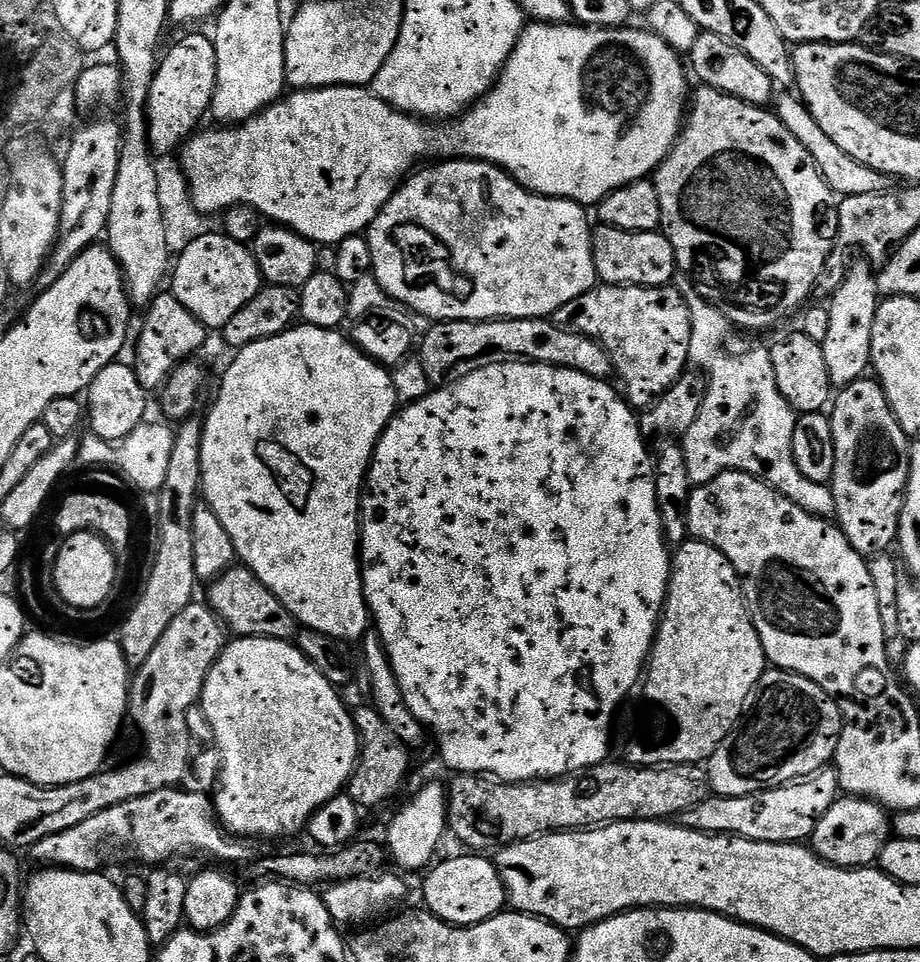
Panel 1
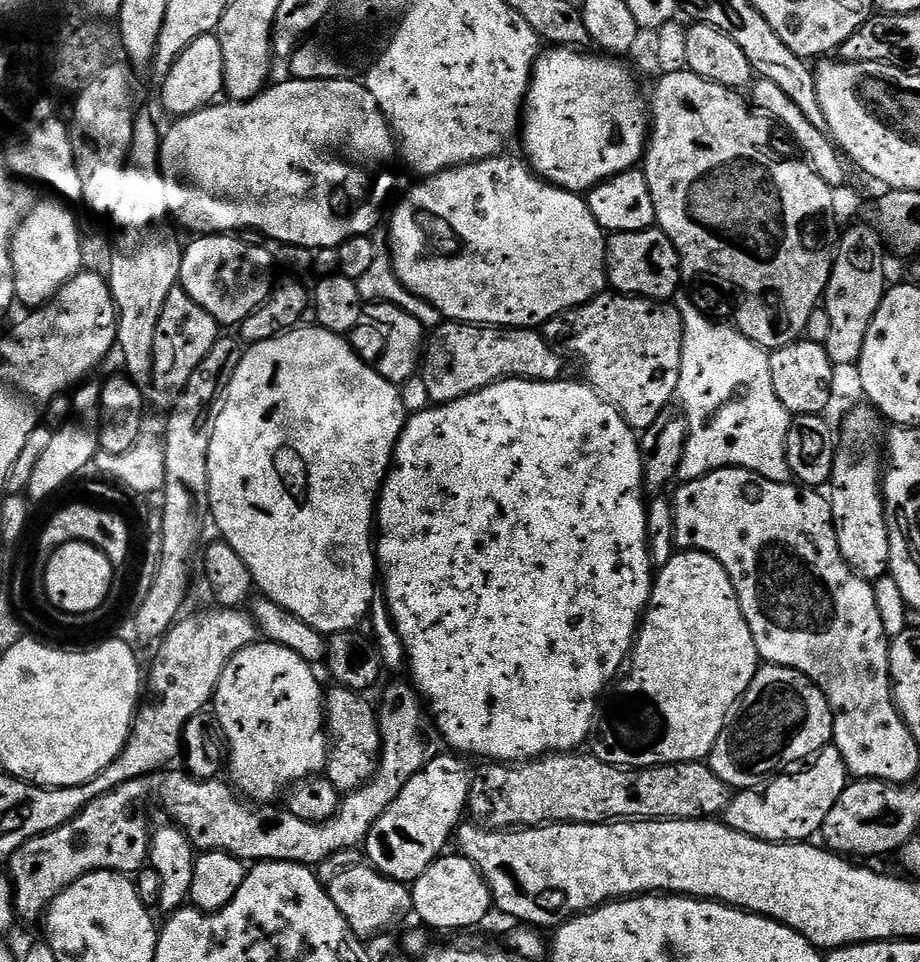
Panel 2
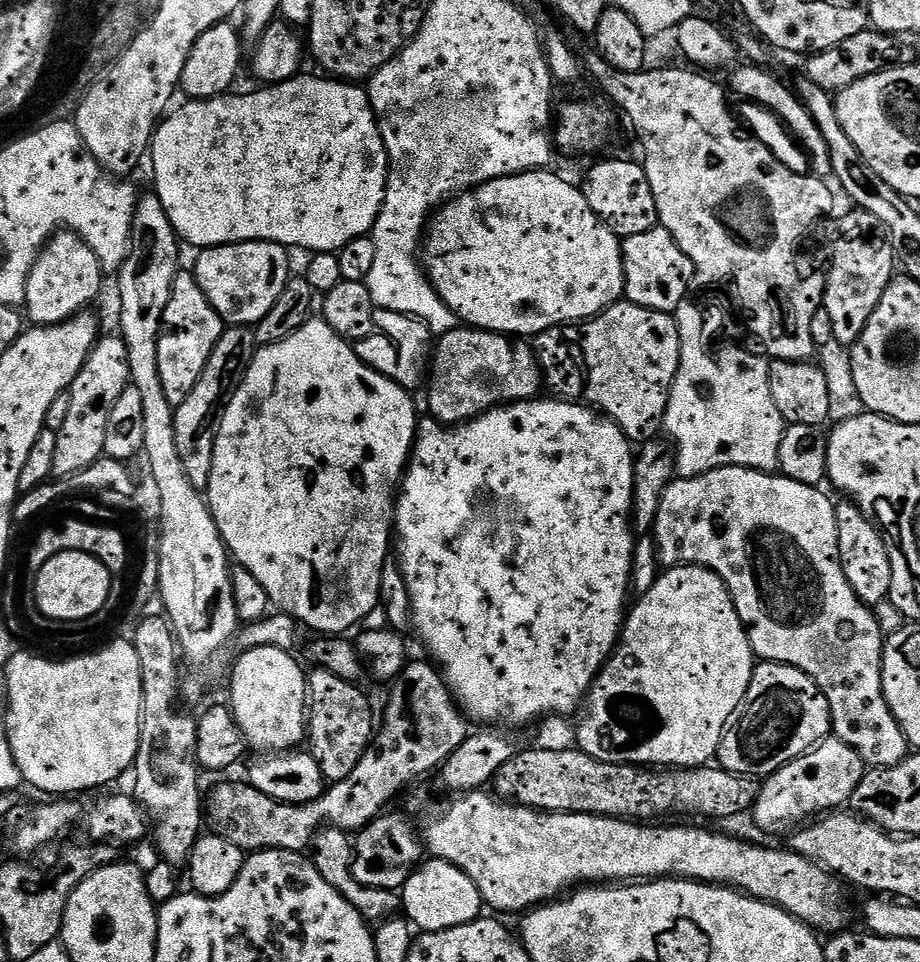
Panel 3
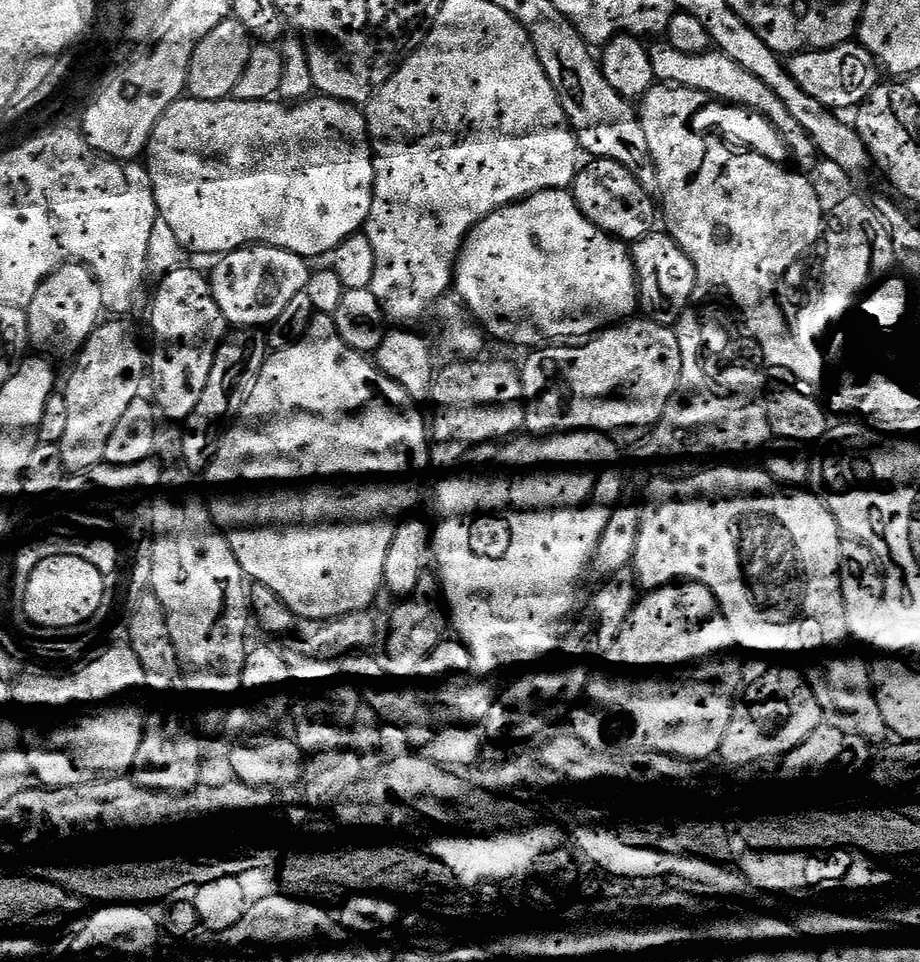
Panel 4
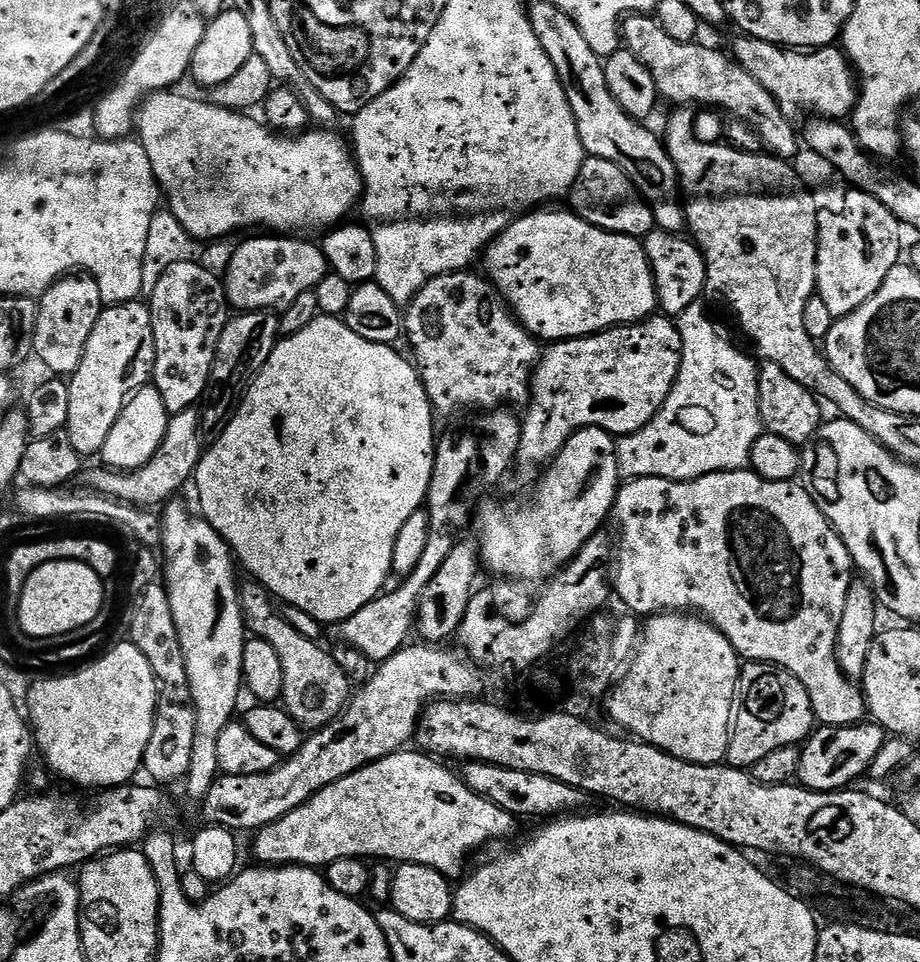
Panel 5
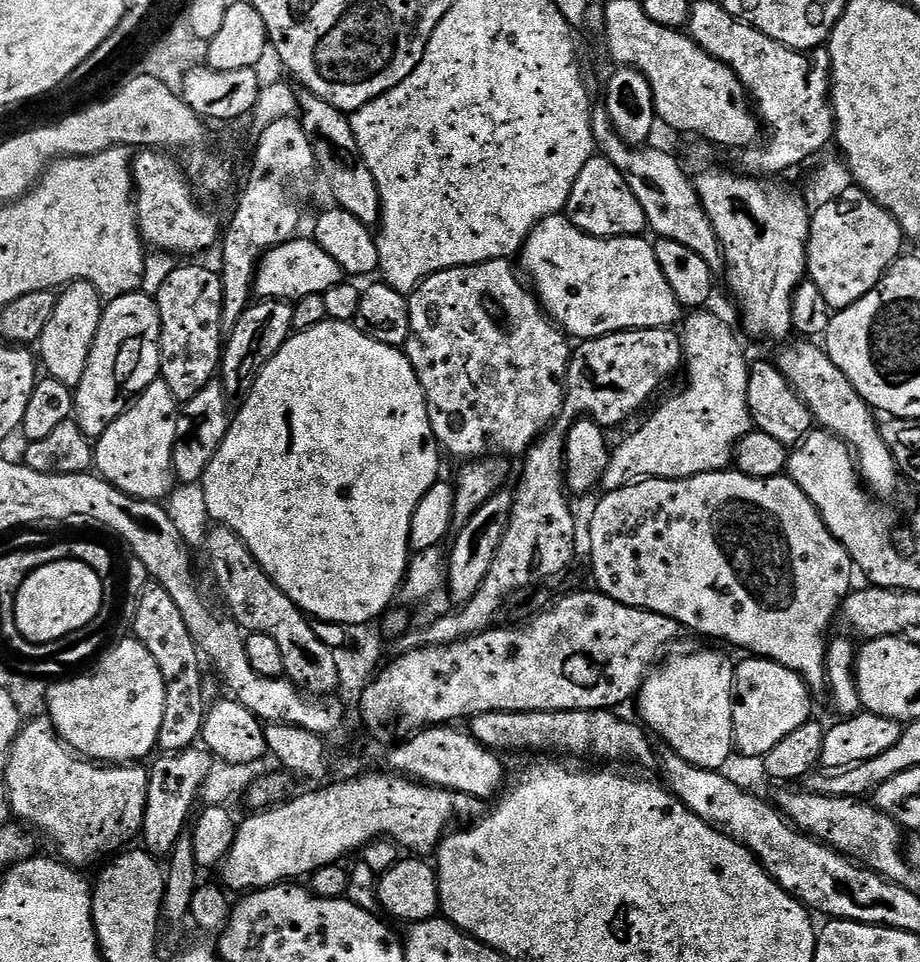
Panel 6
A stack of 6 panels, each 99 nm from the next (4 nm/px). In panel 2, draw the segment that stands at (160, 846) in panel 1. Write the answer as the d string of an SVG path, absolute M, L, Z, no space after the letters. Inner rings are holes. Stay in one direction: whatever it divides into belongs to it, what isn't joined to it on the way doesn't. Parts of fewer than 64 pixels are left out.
M407 679L404 680L394 681L385 690L380 704L378 700L380 758L375 772L363 786L351 789L347 793L349 796L345 795L341 799L340 809L333 814L331 820L315 824L298 818L298 814L289 812L284 806L280 806L280 808L253 806L247 799L238 795L237 789L231 783L223 784L223 779L220 778L195 780L184 770L180 770L180 772L168 770L157 775L151 781L151 783L153 782L152 788L156 792L160 792L160 800L164 803L165 810L176 819L173 821L188 835L192 847L200 852L228 852L234 858L245 862L277 860L287 864L319 866L324 860L338 855L342 851L359 849L367 841L374 822L378 822L378 818L382 818L382 814L386 814L386 810L390 810L390 802L394 802L394 798L398 798L398 794L402 794L402 786L406 786L406 782L410 782L410 778L414 778L414 774L418 774L418 770L422 770L422 766L426 766L426 762L434 755L434 749L432 749L433 721L426 711L426 705L420 693ZM147 779L131 780L84 807L70 822L50 830L45 836L30 838L13 854L10 861L10 879L12 882L12 902L16 905L16 915L21 921L36 920L51 909L52 902L60 897L78 878L88 872L119 872L135 874L145 867L150 843L148 812L144 809L144 799L148 796Z

